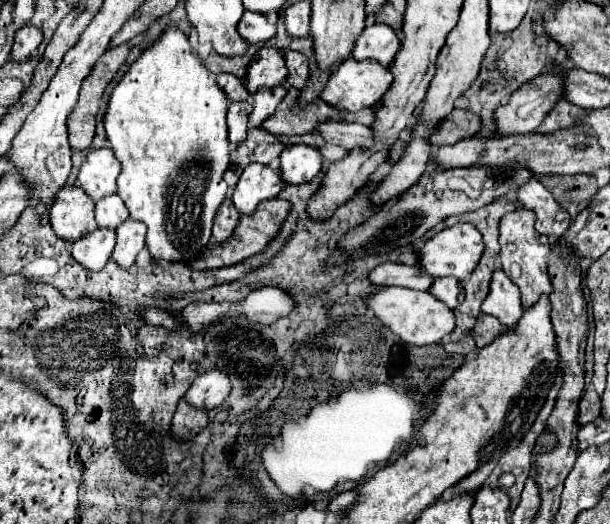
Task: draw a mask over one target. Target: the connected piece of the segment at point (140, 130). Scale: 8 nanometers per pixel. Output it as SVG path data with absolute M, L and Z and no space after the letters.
M174 27L166 29L164 35L150 49L146 49L134 65L130 65L128 73L122 77L122 81L118 83L118 87L110 95L108 111L106 111L106 117L104 117L104 127L106 127L106 137L108 137L108 141L110 141L112 149L114 149L114 155L116 155L116 159L122 165L122 171L120 171L120 177L118 177L118 195L124 201L124 205L128 207L130 217L134 217L134 221L142 221L148 227L146 247L148 247L150 257L154 261L182 263L182 261L188 261L190 257L200 257L206 251L206 247L210 245L214 217L216 217L222 201L226 199L226 191L228 191L228 185L222 179L224 171L230 165L230 143L228 143L228 125L226 125L228 105L230 103L228 103L226 95L218 87L218 83L212 79L210 71L190 53L188 37L180 29L174 29Z

